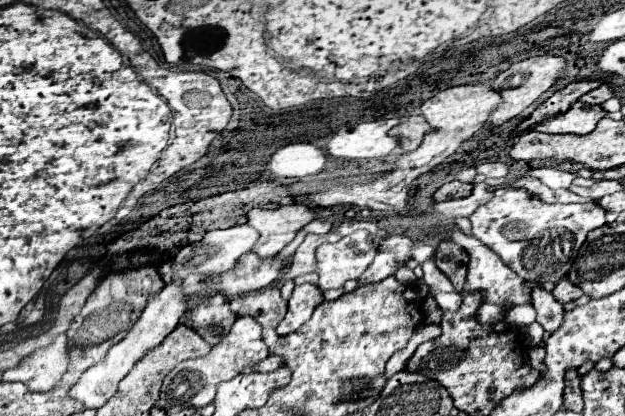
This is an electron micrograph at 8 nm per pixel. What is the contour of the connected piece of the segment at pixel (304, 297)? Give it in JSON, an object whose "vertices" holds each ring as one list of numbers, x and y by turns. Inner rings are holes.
{"vertices":[[311,283,297,285,289,299,289,311,287,311,285,319,281,321,281,325,277,327,277,331,283,335,297,331,311,317,311,311,315,311,315,307,321,301,323,301,321,291,315,285,311,285]]}

